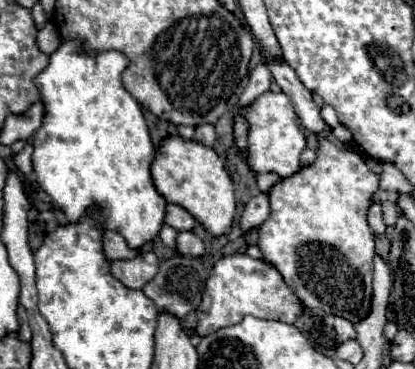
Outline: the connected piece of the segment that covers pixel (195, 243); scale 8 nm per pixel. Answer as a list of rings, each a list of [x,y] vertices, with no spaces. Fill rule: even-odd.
[[[181,231],[177,235],[177,251],[181,255],[191,255],[191,257],[201,257],[205,253],[205,247],[203,247],[203,241],[191,233],[191,231]]]

